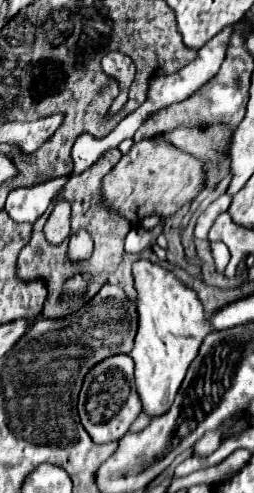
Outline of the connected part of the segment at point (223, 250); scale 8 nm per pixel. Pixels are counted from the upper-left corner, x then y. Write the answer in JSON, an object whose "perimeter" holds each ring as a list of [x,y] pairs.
{"perimeter":[[[211,242],[210,247],[212,247],[212,257],[214,257],[214,263],[216,263],[216,273],[222,273],[231,258],[230,251],[228,247],[220,242]]]}

